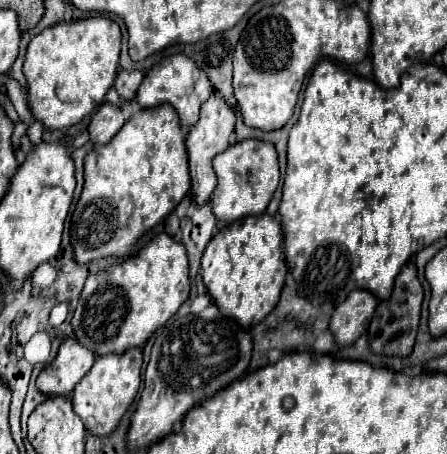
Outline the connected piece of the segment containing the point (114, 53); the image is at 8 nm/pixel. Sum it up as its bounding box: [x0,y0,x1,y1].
[23,18,121,132]

